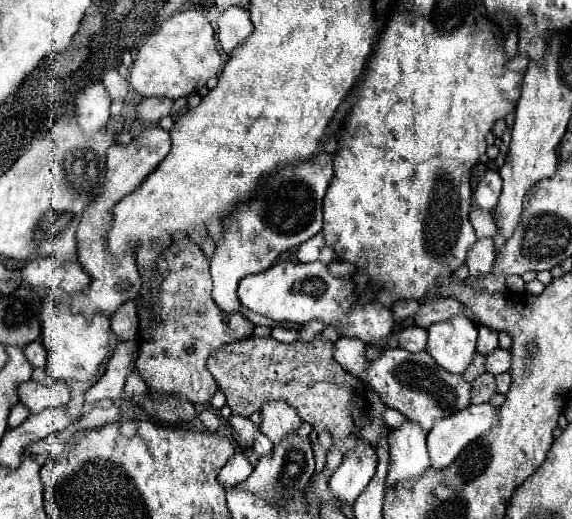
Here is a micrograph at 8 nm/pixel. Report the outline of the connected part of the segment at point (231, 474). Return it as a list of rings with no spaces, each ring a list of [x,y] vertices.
[[[234,453],[232,459],[226,463],[226,467],[220,471],[218,481],[224,487],[234,487],[234,485],[242,483],[244,479],[248,479],[248,475],[252,475],[252,465],[250,465],[248,457],[244,453]]]

